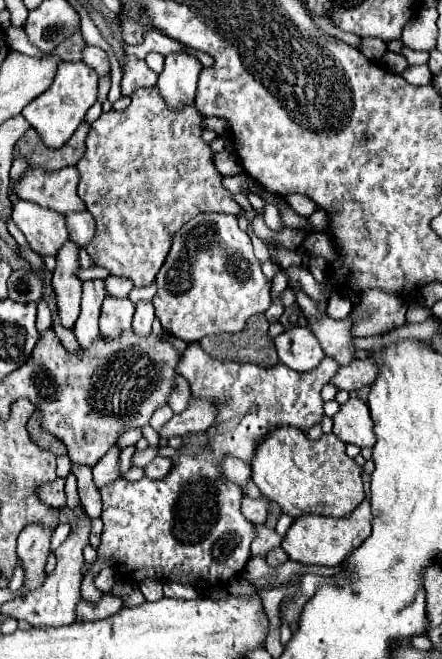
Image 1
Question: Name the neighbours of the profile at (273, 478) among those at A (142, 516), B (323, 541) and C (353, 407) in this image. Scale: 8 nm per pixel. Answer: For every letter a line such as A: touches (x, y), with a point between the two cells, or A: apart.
A: touches (272, 431)
B: touches (330, 515)
C: touches (338, 438)

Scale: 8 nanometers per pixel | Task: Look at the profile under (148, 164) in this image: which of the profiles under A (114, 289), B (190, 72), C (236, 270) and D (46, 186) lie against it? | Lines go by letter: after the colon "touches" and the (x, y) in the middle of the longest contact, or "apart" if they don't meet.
A: touches (124, 277)
B: touches (167, 104)
C: touches (181, 227)
D: touches (76, 188)

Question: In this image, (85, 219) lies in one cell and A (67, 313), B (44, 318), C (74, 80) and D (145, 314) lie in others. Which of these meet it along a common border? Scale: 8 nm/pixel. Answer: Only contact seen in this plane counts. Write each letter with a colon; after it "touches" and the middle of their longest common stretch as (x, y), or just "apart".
A: touches (74, 242)
B: apart
C: apart
D: apart

